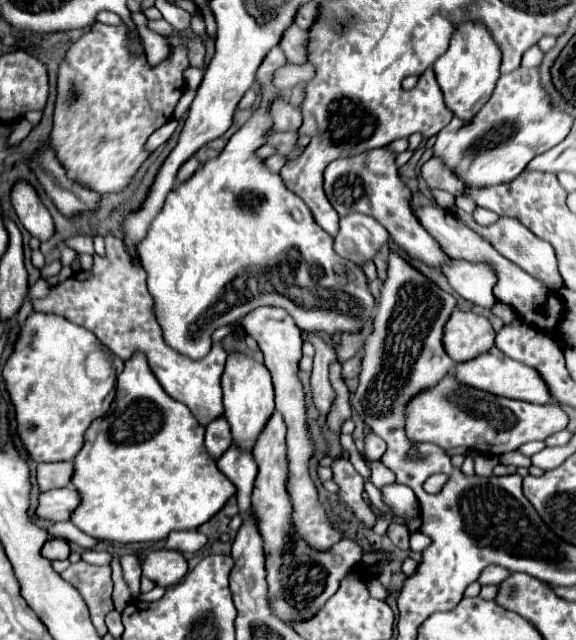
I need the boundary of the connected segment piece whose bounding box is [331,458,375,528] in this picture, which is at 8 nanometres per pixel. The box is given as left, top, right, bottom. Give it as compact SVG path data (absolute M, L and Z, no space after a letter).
M339 458L335 460L335 464L331 466L333 470L333 480L339 486L339 498L345 506L351 508L351 512L355 512L355 516L365 524L365 526L373 526L375 524L375 514L367 508L367 504L361 498L363 492L363 478L357 474L357 470L351 466L351 462L347 458Z

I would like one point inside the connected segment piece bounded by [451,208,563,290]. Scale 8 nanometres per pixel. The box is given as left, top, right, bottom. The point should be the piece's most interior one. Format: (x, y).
(537, 257)

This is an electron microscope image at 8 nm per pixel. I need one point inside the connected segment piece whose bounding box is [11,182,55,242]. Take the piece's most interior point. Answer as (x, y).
(34, 216)

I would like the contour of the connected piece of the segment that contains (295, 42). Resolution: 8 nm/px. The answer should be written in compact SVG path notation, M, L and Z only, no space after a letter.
M289 26L283 34L283 40L279 44L287 56L289 62L293 64L307 64L309 62L309 54L307 54L307 46L309 46L309 32L301 30L299 26Z

